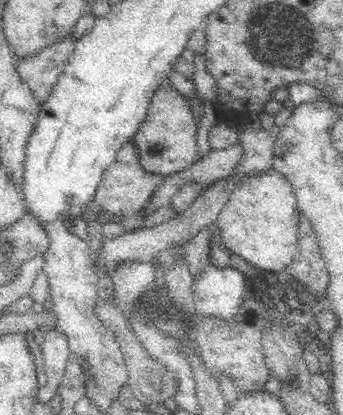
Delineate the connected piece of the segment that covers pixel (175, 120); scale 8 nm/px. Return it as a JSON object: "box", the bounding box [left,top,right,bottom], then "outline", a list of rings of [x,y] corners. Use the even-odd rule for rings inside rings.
{"box":[131,89,200,177],"outline":[[[156,89],[152,94],[145,119],[131,139],[136,149],[136,159],[144,171],[162,177],[187,169],[200,157],[196,146],[196,125],[186,107],[186,99],[176,89]]]}

